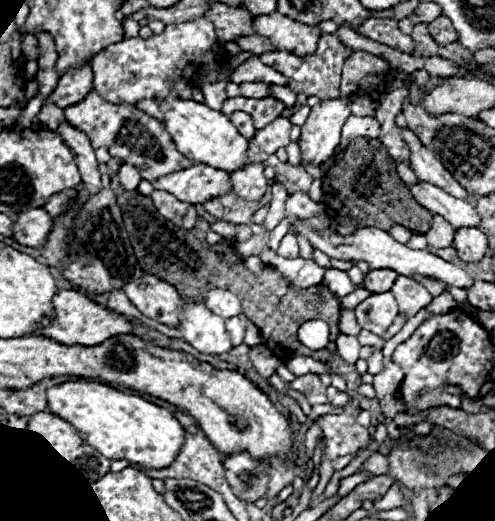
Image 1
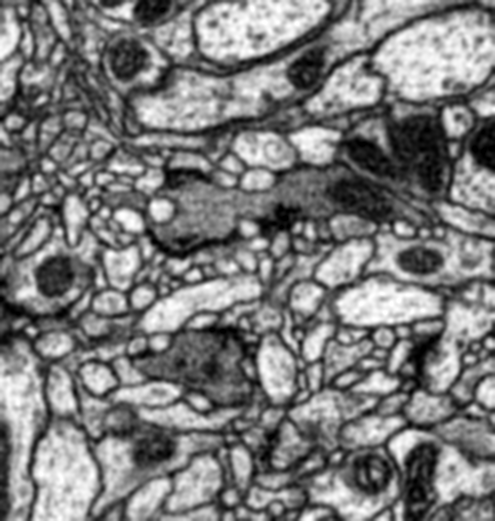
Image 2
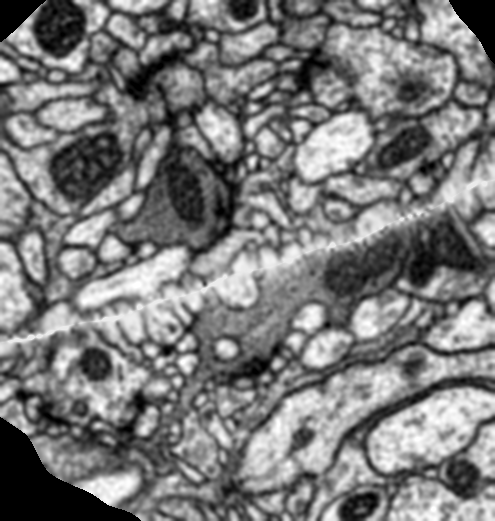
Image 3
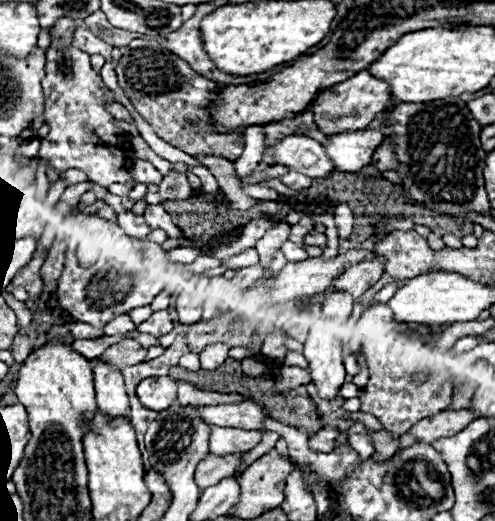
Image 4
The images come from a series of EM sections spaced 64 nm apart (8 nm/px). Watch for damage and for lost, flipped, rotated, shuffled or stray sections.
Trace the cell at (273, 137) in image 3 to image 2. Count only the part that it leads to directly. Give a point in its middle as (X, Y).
(312, 349)

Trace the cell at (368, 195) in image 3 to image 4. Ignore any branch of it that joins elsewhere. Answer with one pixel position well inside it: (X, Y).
(360, 279)

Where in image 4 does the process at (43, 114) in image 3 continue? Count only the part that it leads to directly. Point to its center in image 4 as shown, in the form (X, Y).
(262, 488)

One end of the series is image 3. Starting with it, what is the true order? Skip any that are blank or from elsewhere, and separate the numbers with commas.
3, 1, 2, 4

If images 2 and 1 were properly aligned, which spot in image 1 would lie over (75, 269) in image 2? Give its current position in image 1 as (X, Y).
(418, 340)

